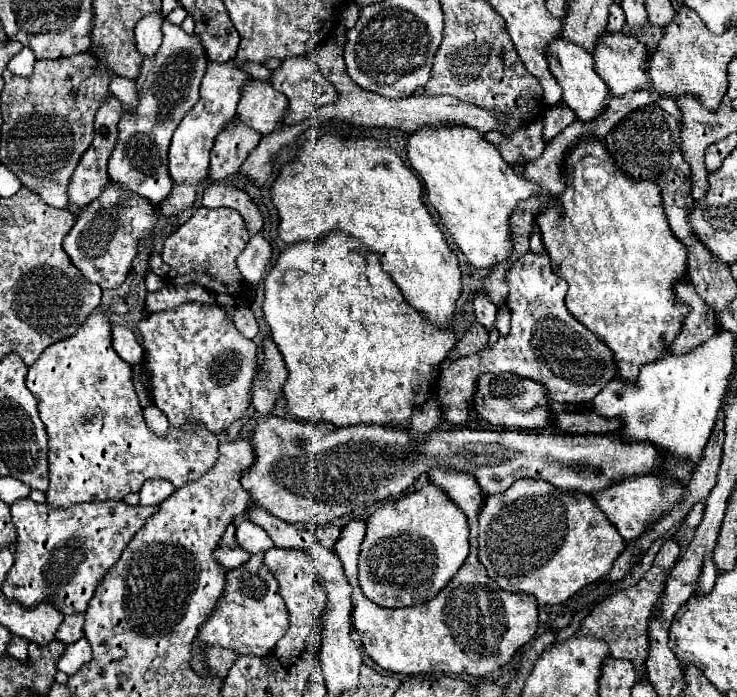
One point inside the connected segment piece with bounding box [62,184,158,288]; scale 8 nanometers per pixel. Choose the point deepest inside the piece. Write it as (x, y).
(102, 244)

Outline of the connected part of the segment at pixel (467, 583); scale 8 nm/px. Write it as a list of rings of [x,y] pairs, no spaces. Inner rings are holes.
[[[432,468],[428,472],[430,482],[436,484],[438,488],[442,488],[446,492],[446,496],[450,496],[450,500],[454,500],[454,504],[458,504],[458,508],[462,508],[462,512],[468,518],[468,528],[470,528],[470,554],[464,562],[464,566],[458,570],[458,574],[450,580],[450,584],[430,602],[426,604],[418,604],[412,608],[398,608],[398,610],[390,610],[390,608],[382,608],[374,602],[370,602],[358,584],[358,554],[360,554],[360,544],[364,540],[364,520],[352,520],[342,528],[342,534],[338,538],[338,542],[334,544],[334,552],[338,554],[338,558],[342,560],[342,568],[346,574],[346,580],[350,582],[350,586],[354,588],[352,592],[352,620],[354,620],[354,628],[360,634],[362,646],[366,650],[366,654],[384,670],[388,672],[398,672],[398,674],[430,674],[430,672],[444,672],[444,674],[470,674],[470,676],[486,676],[498,668],[502,668],[504,664],[508,664],[512,660],[512,656],[516,654],[518,648],[522,648],[526,642],[532,640],[532,636],[536,634],[538,628],[538,604],[534,600],[534,596],[530,594],[510,594],[504,592],[500,588],[496,588],[494,580],[488,578],[486,570],[482,570],[478,558],[476,558],[476,550],[478,550],[478,512],[482,508],[482,500],[484,494],[478,488],[478,482],[472,476],[464,476],[458,472],[450,472],[450,470],[440,470],[440,468]]]

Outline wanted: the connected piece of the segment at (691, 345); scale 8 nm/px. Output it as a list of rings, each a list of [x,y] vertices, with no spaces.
[[[688,276],[686,280],[674,284],[674,294],[682,304],[690,306],[690,312],[686,314],[682,324],[682,332],[668,346],[668,354],[680,356],[680,354],[692,352],[708,338],[712,338],[718,332],[718,324],[716,324],[718,320],[716,320],[716,314],[712,314],[712,310],[708,308],[708,304],[696,294],[694,284],[690,282]]]

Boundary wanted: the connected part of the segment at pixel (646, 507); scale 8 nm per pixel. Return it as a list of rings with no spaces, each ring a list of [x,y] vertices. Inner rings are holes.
[[[630,476],[626,480],[618,480],[614,484],[610,484],[608,488],[590,494],[594,504],[608,516],[608,520],[612,522],[612,526],[618,530],[618,534],[626,540],[626,542],[634,542],[638,536],[642,536],[650,524],[656,524],[668,510],[672,510],[674,506],[678,506],[682,502],[686,486],[674,486],[670,482],[666,482],[666,486],[662,486],[662,480],[656,480],[656,476]]]

